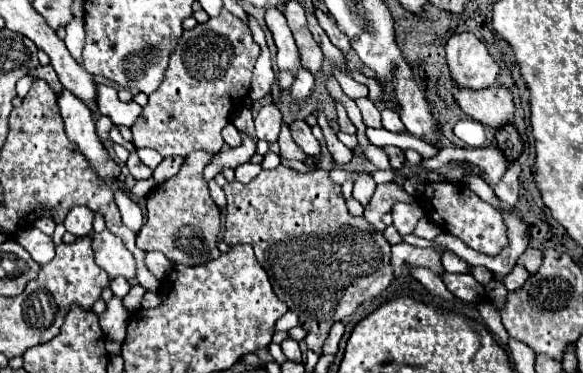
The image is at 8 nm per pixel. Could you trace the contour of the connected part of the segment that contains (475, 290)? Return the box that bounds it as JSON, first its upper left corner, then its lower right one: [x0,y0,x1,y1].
[443,273,484,303]

